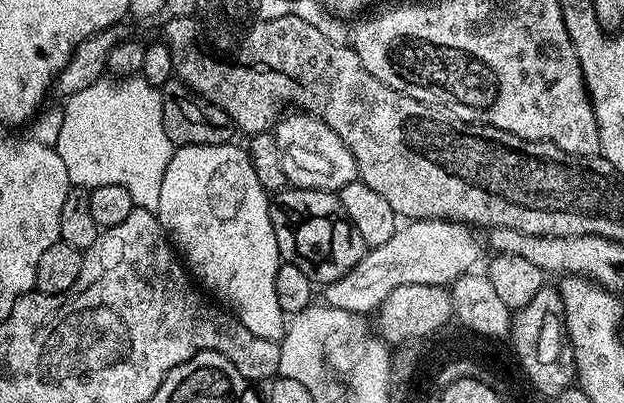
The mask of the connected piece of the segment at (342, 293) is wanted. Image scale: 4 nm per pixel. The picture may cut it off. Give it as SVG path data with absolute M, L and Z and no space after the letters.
M434 219L431 221L409 221L402 224L379 247L369 249L365 257L347 275L343 275L337 281L330 281L324 286L325 297L324 304L331 308L342 308L343 311L349 311L362 315L372 314L395 291L395 287L403 287L411 283L423 283L424 285L443 285L452 286L464 273L470 272L473 265L481 257L481 245L473 238L474 230L463 223L456 221L447 221L444 219Z

